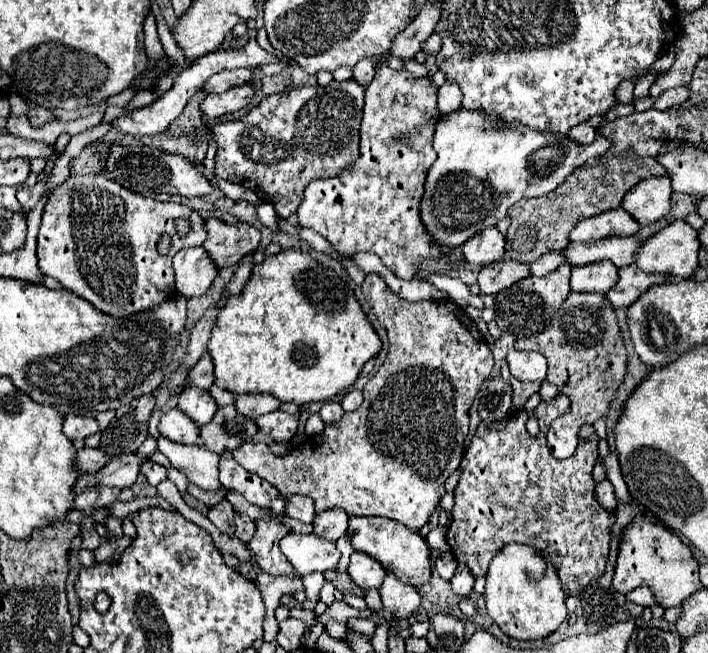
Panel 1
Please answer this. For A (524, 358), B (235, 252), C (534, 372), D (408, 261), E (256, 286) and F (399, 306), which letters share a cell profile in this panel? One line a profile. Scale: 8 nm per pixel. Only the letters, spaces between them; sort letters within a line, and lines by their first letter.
A C
B
D
E
F

